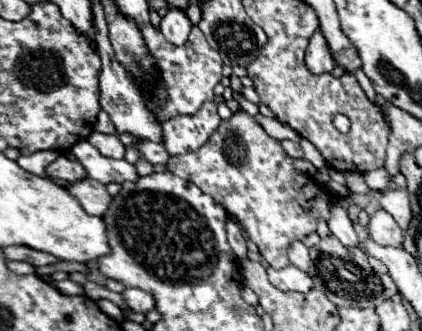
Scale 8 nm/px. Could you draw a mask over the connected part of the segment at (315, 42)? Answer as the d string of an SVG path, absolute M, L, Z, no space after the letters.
M319 30L311 36L305 52L305 64L313 74L325 74L335 68L335 60L331 52L327 52L327 44L323 44L323 36L319 36Z

